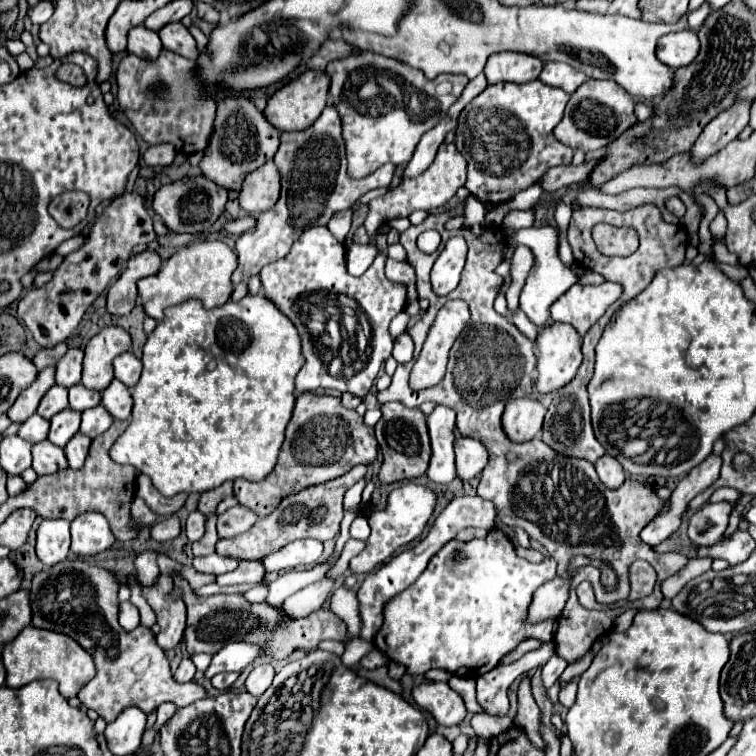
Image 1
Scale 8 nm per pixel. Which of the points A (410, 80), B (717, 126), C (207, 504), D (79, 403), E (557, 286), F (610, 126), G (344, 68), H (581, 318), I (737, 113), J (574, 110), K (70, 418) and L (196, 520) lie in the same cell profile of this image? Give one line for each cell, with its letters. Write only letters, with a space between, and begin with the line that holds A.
A G
B I
C
D
E
F J
H
K
L

